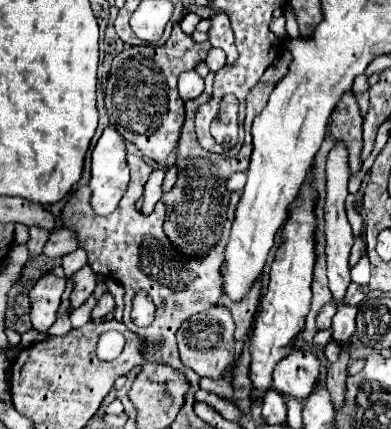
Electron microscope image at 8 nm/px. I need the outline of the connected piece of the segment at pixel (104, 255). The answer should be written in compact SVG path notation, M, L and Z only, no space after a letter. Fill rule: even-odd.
M128 154L128 166L132 170L132 178L128 182L126 194L122 196L118 208L110 216L96 216L88 204L90 200L90 190L88 186L80 186L70 200L66 202L60 220L62 226L72 230L78 238L78 248L86 250L88 254L88 264L96 270L102 272L106 278L118 280L126 294L124 294L124 324L146 338L146 354L152 360L164 360L172 364L178 370L186 372L186 378L192 382L184 406L194 406L194 394L200 388L200 376L186 368L178 356L178 346L176 346L176 330L180 328L182 322L186 322L192 314L208 310L208 306L218 304L222 296L222 258L224 250L218 246L208 252L200 260L186 260L182 254L176 252L176 248L168 242L168 238L162 232L162 222L164 222L164 204L156 204L152 214L142 214L140 210L134 208L134 202L142 196L142 184L148 180L148 174L152 168L138 156ZM136 290L148 290L150 296L156 296L156 318L150 326L136 326L130 322L130 312L132 312L132 298L136 296Z

